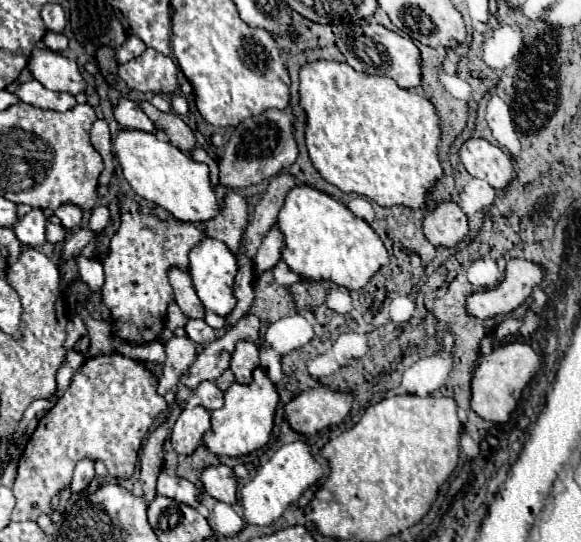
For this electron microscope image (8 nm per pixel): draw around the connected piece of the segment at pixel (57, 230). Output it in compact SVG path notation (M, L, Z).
M52 222L46 224L46 242L58 244L64 242L64 238L66 238L66 228L62 224L52 224Z

